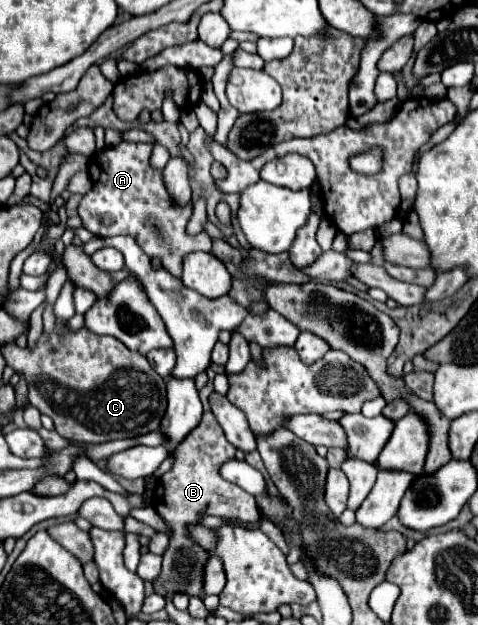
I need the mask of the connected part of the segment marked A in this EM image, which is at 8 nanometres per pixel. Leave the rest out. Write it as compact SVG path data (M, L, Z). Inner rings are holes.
M121 141L115 147L105 147L101 153L95 153L89 159L89 177L93 181L93 189L83 195L77 215L81 217L83 227L95 237L135 237L145 255L151 259L157 257L165 271L181 279L183 257L193 251L211 251L211 239L207 231L197 235L187 233L185 227L191 219L193 203L189 201L187 205L177 207L163 183L163 171L151 167L149 163L151 151L151 143Z

